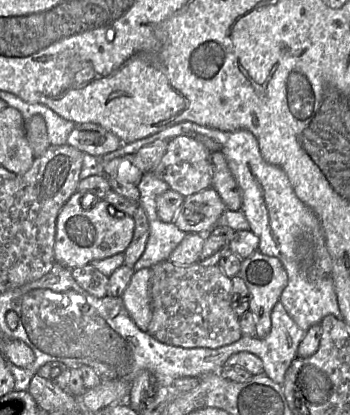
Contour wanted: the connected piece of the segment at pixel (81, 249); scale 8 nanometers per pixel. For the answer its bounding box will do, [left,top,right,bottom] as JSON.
[54,191,134,269]

